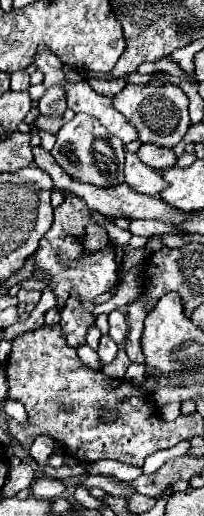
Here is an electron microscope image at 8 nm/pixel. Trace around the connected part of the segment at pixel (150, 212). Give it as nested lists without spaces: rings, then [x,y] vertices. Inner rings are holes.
[[[34,146],[32,148],[32,154],[34,154],[34,164],[38,168],[42,168],[46,174],[52,176],[54,180],[54,186],[62,192],[74,192],[76,196],[80,196],[90,210],[94,212],[100,212],[104,216],[112,216],[112,218],[152,218],[152,220],[160,220],[160,222],[174,222],[174,224],[180,224],[184,220],[182,212],[168,206],[166,202],[162,202],[162,198],[152,198],[152,196],[146,196],[146,194],[138,194],[134,192],[130,186],[126,184],[120,184],[120,186],[112,186],[112,188],[98,188],[98,186],[88,186],[84,182],[76,182],[74,178],[68,178],[68,174],[64,174],[64,170],[60,170],[60,166],[56,166],[56,160],[52,158],[50,152],[46,152],[42,146]]]

